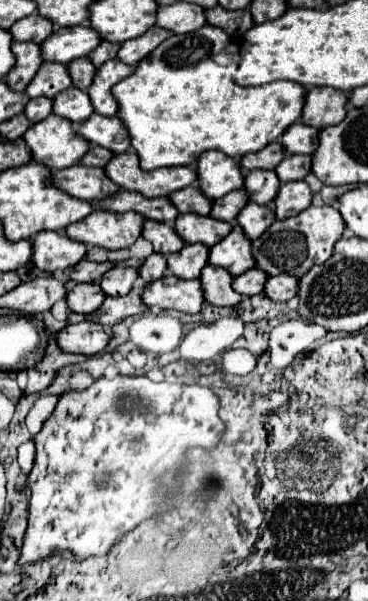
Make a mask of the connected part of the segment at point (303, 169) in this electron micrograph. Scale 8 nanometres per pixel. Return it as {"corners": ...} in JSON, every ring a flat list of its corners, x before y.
{"corners":[[291,154,291,156,287,156,287,160,283,160,283,164,279,164,279,168,275,172,281,182,303,180,311,172,311,164,313,164,311,156]]}

